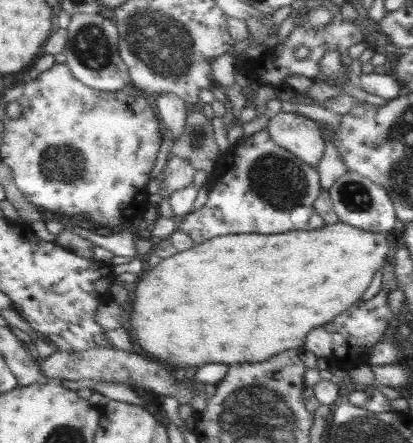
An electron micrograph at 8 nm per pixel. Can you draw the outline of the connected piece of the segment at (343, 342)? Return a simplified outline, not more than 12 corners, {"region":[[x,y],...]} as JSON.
{"region":[[389,291],[359,299],[303,347],[348,374],[395,312]]}

